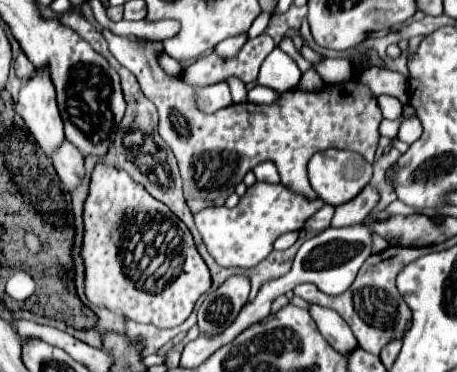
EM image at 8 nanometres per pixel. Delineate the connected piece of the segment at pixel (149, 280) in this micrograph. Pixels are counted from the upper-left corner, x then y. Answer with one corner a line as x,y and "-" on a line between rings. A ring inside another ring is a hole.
99,164
93,170
91,176
91,188
89,188
89,198
85,202
85,242
83,242
83,258
85,258
85,288
87,288
87,298
89,302
109,308
109,310
117,310
123,312
129,320
135,322
143,322
143,324
153,324
157,328
173,328
183,324
191,310
195,308
195,302
199,300
201,294
205,294
211,288
211,274
207,264
203,262
203,258
199,256
195,246
193,237
186,225
176,216
170,213
170,220
183,233
183,272
169,282
167,286
157,282
153,278
153,274
149,272
149,258
121,258
121,242
123,242
123,234
127,232
127,224
135,220
137,212
161,212
161,214
169,214
169,208
165,204
161,204
159,200
155,200
141,184
137,184
135,180
129,178
129,174
125,170
117,170
117,168
109,168

